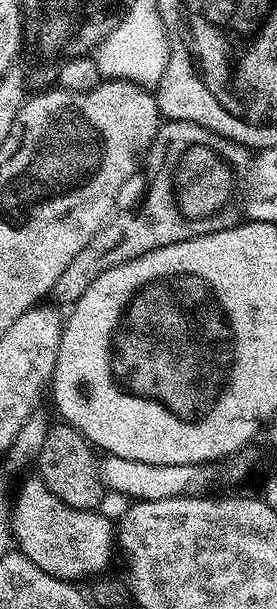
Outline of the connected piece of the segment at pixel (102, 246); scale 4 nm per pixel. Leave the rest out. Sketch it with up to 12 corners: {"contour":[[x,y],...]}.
{"contour":[[165,120],[137,213],[117,212],[62,271],[75,303],[98,275],[241,224],[248,146]]}

